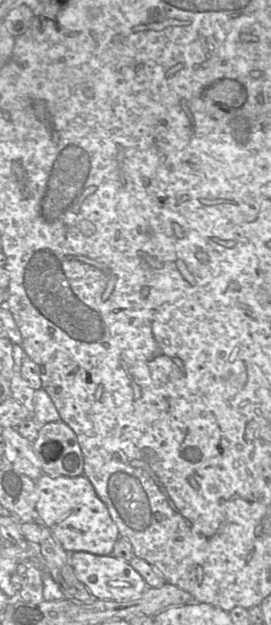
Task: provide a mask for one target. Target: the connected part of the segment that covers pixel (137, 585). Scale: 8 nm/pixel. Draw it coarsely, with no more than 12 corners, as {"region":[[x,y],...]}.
{"region":[[69,555],[76,577],[98,600],[128,601],[148,588],[125,560]]}

